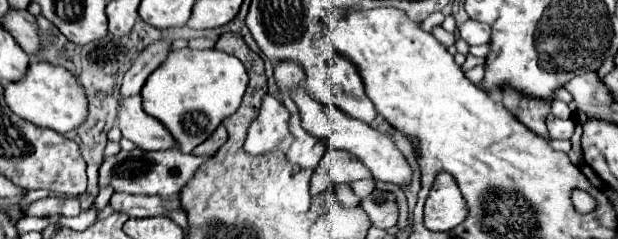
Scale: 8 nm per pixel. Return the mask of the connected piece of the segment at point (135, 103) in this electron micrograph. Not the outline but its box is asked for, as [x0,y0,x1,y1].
[117,94,175,150]

